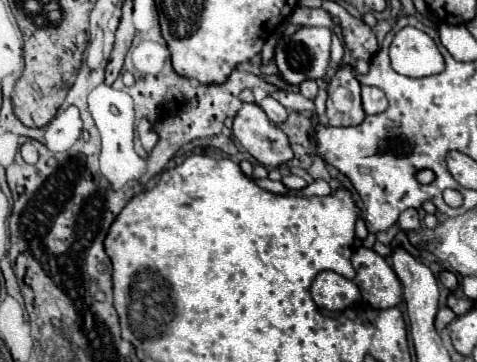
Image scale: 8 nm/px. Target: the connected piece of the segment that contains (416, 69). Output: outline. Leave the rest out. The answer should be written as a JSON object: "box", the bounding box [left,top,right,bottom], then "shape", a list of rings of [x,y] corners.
{"box":[390,27,444,79],"shape":[[[404,27],[394,35],[390,45],[392,69],[400,75],[420,79],[444,71],[444,57],[434,41],[416,27]]]}

